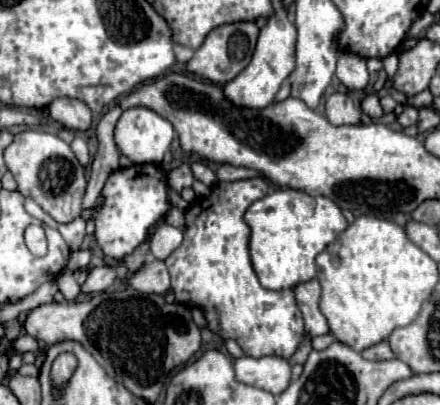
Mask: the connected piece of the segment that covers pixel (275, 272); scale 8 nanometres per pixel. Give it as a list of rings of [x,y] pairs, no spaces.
[[[280,187],[252,203],[244,215],[252,229],[250,259],[260,285],[272,291],[294,289],[316,277],[316,255],[326,249],[346,227],[342,209],[328,197],[312,197],[304,191]]]

